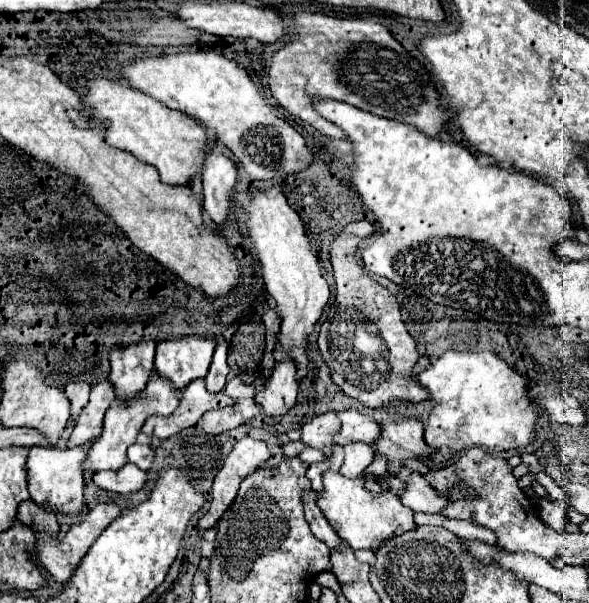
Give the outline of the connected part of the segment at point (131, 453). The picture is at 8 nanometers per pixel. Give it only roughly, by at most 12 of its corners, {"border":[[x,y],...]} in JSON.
{"border":[[150,445],[128,447],[128,463],[148,471],[154,461]]}

